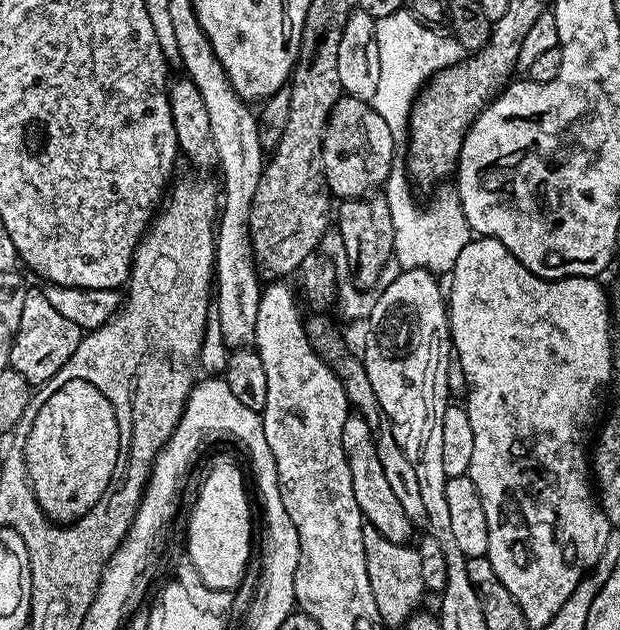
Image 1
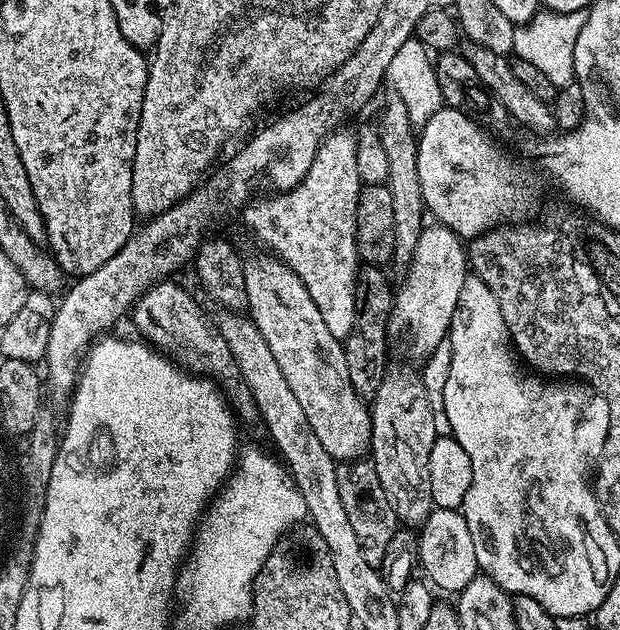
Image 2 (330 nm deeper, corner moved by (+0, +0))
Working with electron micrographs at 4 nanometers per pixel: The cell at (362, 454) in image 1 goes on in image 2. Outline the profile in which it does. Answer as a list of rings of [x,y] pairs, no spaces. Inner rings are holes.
[[[264,254],[261,260],[249,259],[244,266],[244,277],[250,319],[258,326],[262,338],[266,338],[270,354],[274,354],[274,362],[278,362],[278,370],[282,370],[290,390],[294,390],[294,398],[298,398],[302,410],[306,410],[306,418],[310,418],[310,430],[318,434],[318,442],[322,442],[326,454],[330,454],[337,462],[351,462],[367,457],[372,446],[372,413],[365,397],[356,393],[350,380],[342,341],[330,334],[330,326],[326,326],[326,318],[322,318],[302,278],[298,278],[296,271],[283,260],[271,254]]]

